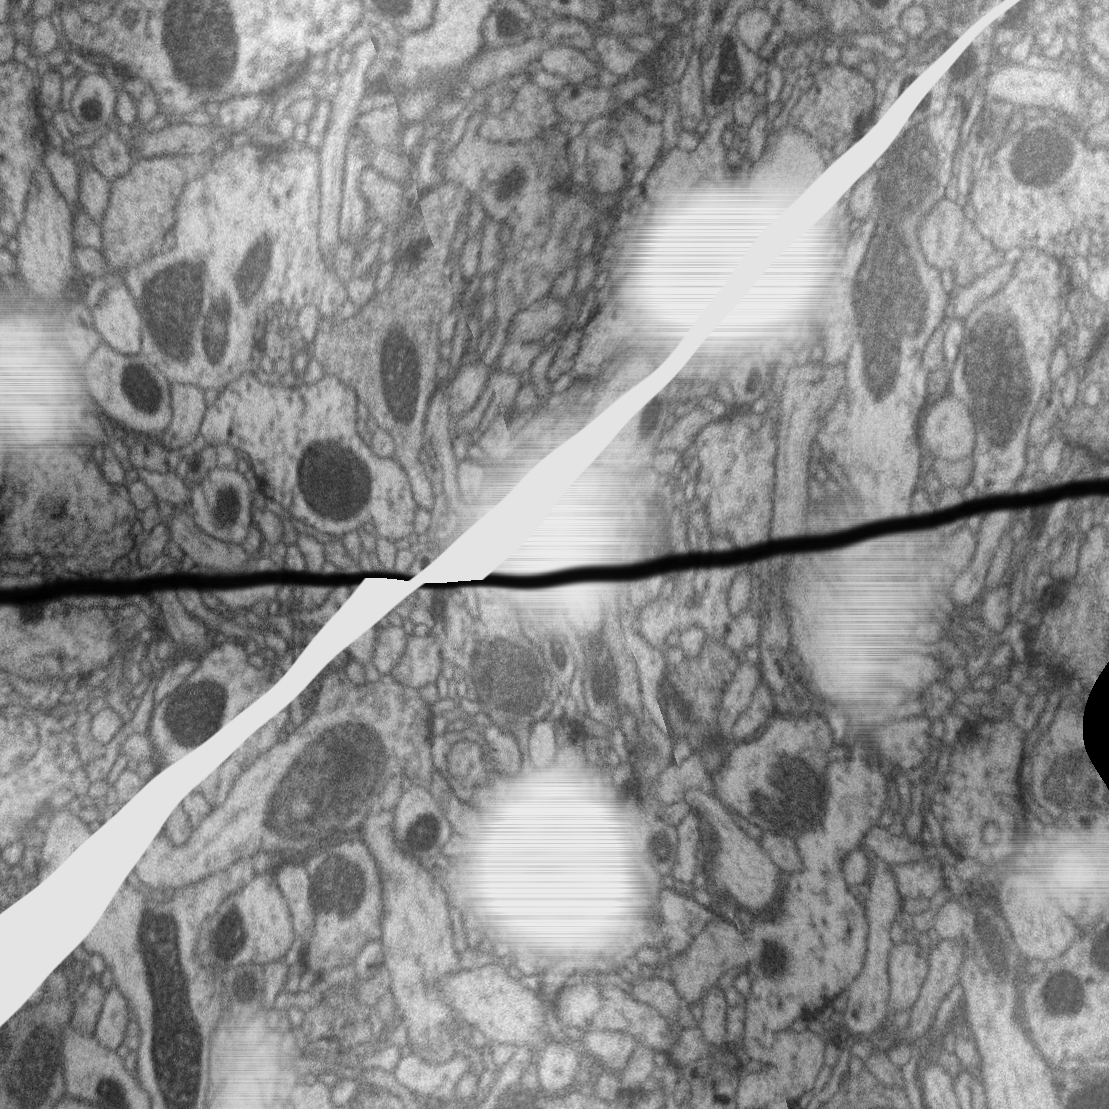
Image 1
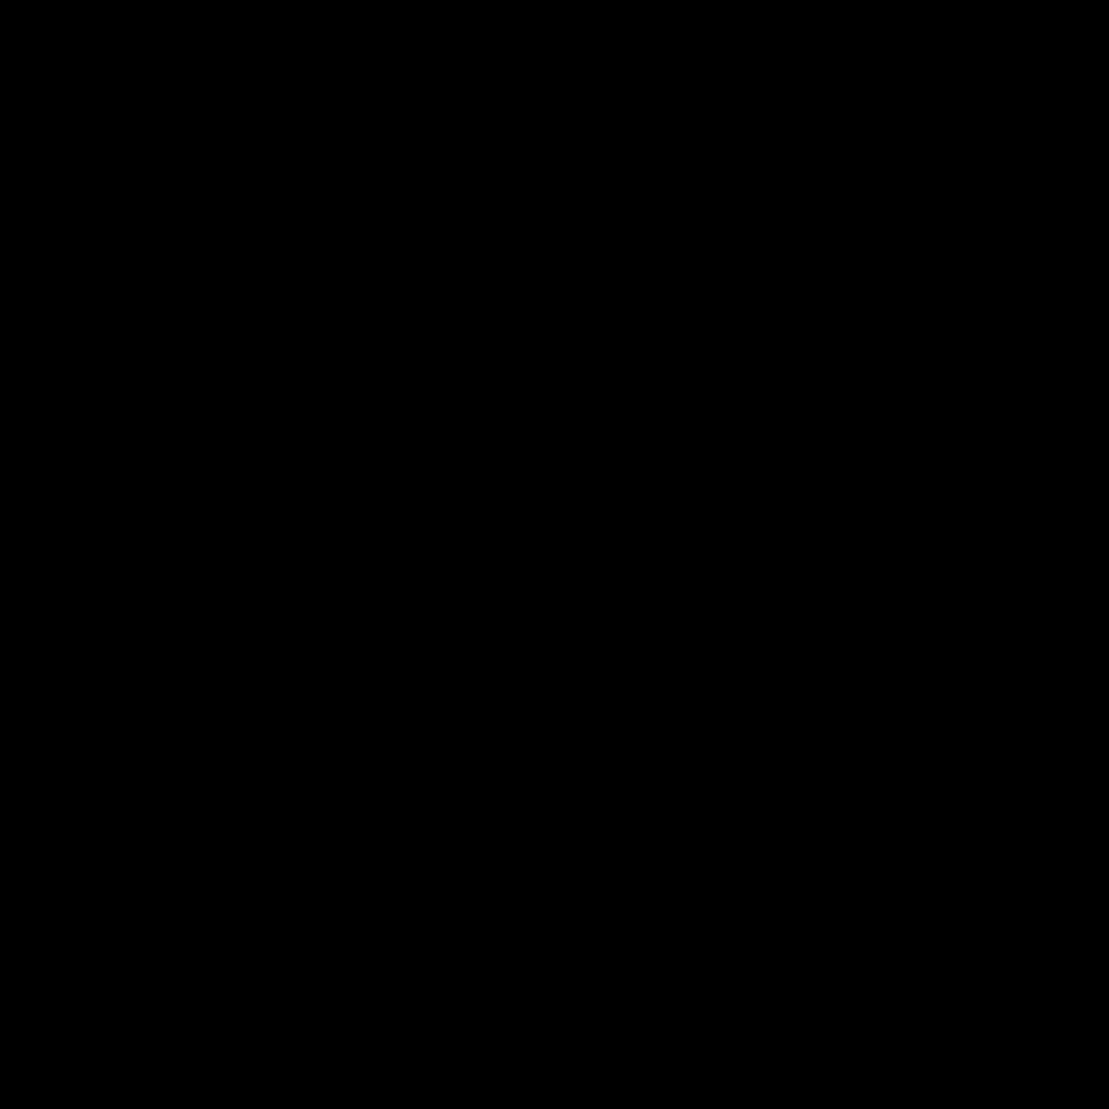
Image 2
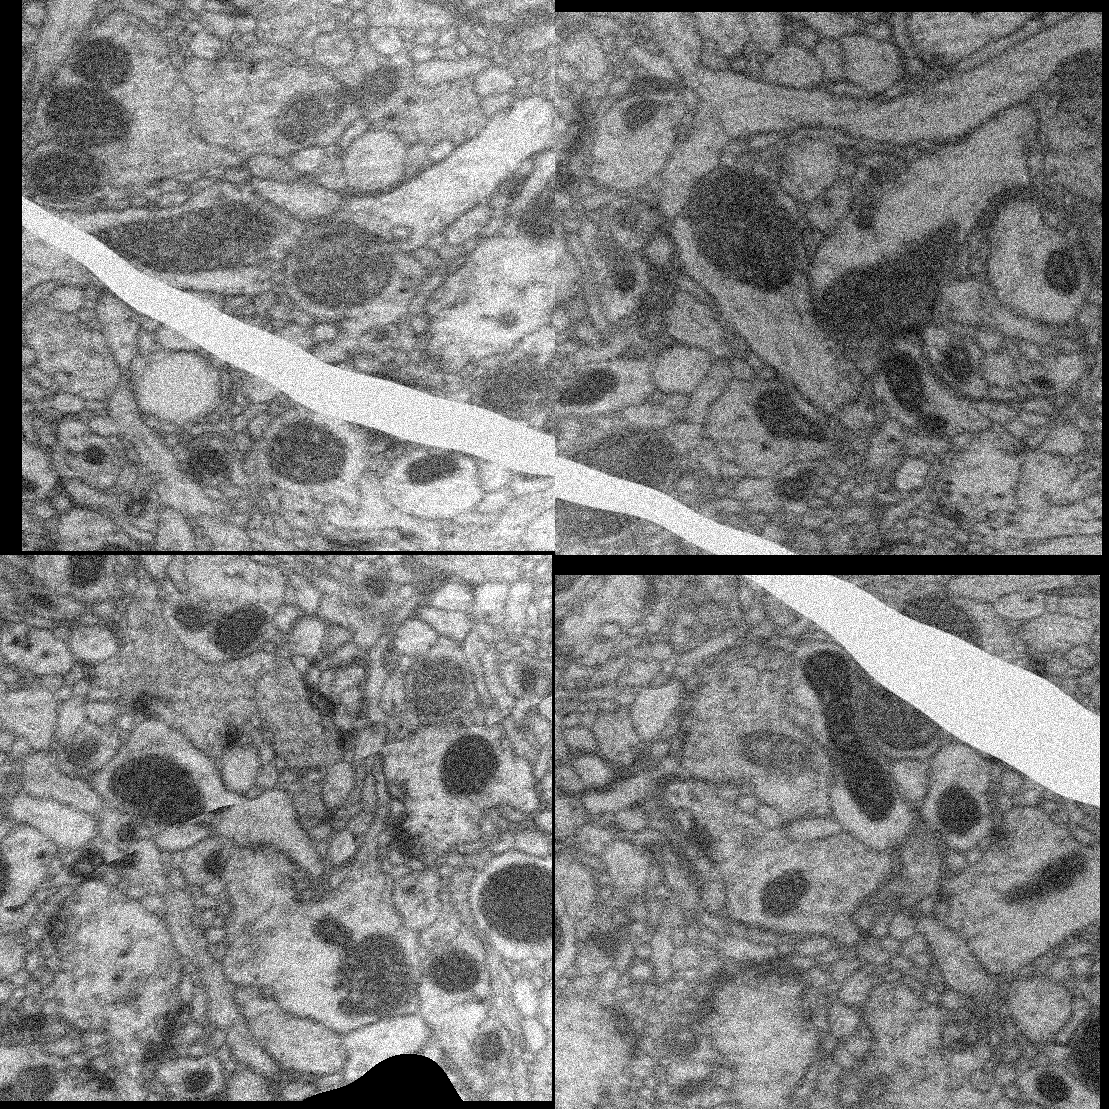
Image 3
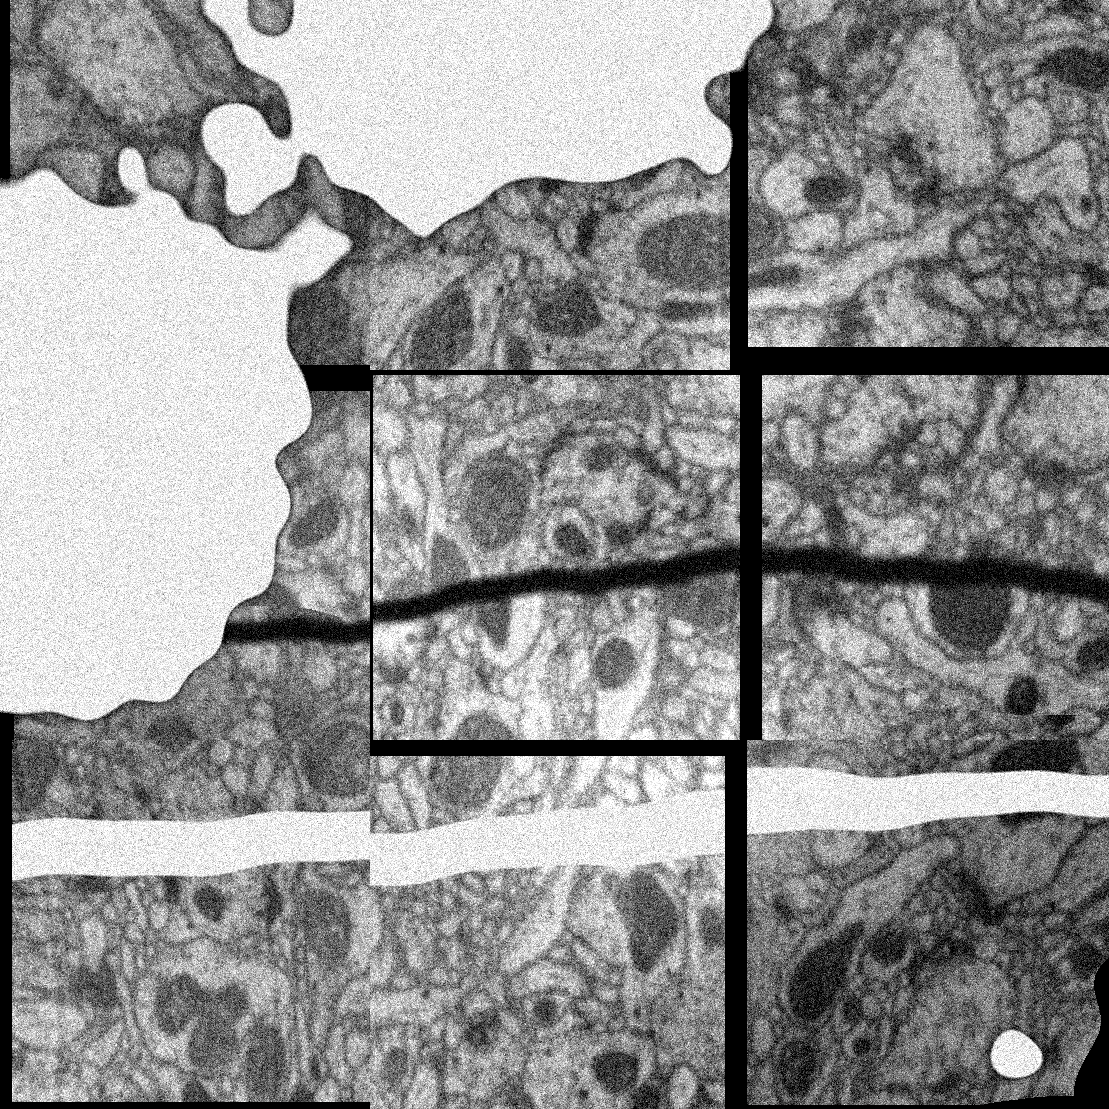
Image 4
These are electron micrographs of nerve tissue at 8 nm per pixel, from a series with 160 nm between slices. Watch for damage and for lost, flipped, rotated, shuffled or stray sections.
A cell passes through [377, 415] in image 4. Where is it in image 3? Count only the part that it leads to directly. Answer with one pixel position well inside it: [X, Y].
[679, 370]

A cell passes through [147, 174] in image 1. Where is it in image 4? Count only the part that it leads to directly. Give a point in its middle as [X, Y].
[1087, 869]

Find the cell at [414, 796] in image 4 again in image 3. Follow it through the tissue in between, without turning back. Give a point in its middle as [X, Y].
[345, 278]

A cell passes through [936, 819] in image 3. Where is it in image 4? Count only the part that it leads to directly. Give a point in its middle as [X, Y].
[795, 184]

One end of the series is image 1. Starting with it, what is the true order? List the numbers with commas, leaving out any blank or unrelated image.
1, 3, 4

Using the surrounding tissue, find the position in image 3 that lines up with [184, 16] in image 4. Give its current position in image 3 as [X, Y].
[1005, 59]

